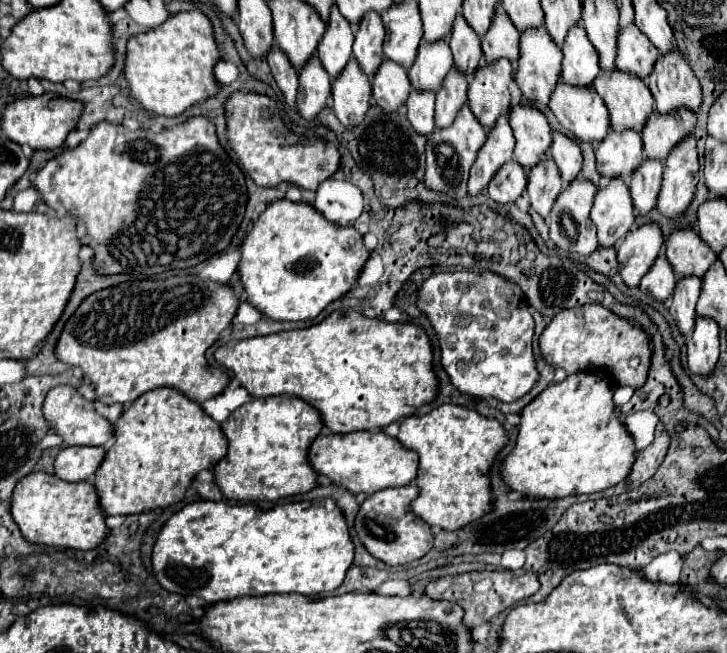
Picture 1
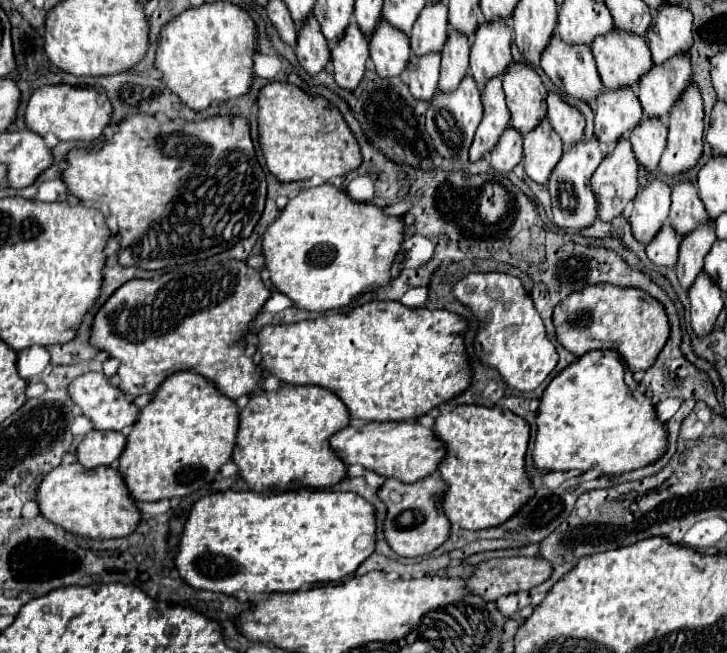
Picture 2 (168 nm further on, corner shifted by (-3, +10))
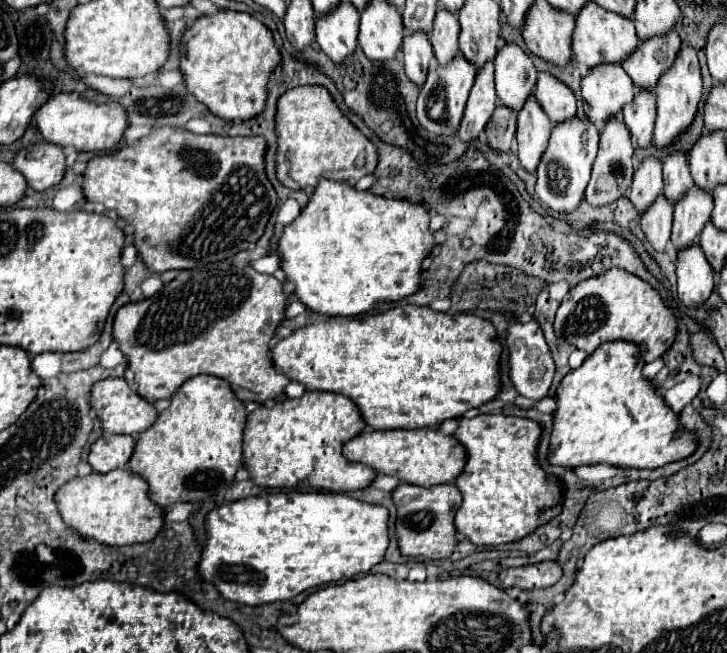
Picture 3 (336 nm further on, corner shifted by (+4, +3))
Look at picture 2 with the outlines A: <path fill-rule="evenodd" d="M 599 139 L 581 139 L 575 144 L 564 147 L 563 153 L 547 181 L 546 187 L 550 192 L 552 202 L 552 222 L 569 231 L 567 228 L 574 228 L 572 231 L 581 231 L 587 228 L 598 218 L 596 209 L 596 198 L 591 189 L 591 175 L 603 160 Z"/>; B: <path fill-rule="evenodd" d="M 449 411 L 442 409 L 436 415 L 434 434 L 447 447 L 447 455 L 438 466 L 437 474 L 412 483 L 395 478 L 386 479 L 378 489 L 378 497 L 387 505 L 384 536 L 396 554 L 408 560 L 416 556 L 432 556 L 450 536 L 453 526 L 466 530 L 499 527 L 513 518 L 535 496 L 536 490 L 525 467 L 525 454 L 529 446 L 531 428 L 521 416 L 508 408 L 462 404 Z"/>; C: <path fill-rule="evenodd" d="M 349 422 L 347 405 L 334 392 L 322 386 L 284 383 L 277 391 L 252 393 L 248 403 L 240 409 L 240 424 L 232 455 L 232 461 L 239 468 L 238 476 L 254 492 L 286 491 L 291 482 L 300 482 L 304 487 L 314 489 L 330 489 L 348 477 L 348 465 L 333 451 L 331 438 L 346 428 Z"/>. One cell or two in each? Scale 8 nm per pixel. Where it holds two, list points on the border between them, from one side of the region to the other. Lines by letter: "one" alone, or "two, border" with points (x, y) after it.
A: one
B: two, border (437, 474), (447, 485), (441, 497), (440, 506), (441, 511), (452, 526)
C: one

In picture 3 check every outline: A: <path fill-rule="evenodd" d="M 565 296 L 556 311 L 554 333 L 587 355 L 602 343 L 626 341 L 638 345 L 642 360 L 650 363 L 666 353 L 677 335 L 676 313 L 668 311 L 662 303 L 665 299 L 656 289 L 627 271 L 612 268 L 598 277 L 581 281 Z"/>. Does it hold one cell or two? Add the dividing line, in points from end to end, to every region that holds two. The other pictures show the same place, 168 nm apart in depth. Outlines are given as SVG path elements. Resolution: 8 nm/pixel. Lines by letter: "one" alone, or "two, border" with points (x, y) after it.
A: one

